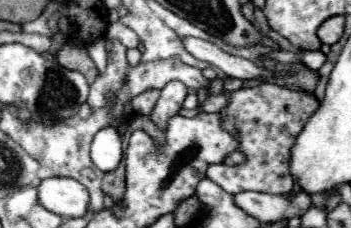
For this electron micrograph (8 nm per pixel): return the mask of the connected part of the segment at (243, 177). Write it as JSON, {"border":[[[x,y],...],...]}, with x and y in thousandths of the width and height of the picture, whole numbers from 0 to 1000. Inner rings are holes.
{"border":[[[749,360],[738,377],[687,386],[652,412],[652,456],[624,491],[630,553],[670,588],[681,614],[681,667],[698,675],[692,719],[664,728],[601,728],[590,746],[590,781],[618,798],[641,842],[681,851],[692,833],[726,833],[755,851],[829,851],[835,781],[823,763],[823,658],[863,570],[875,518],[909,474],[909,439],[897,404],[869,404],[852,386],[789,377],[772,360]]]}

